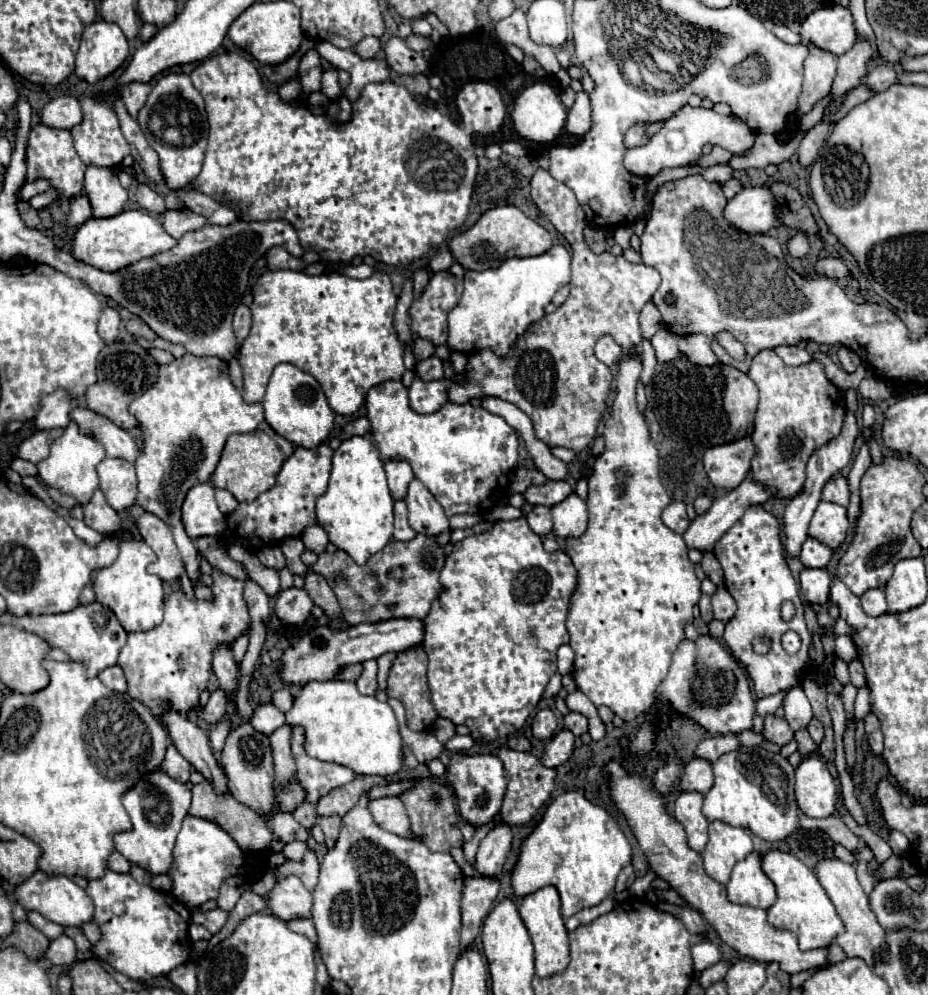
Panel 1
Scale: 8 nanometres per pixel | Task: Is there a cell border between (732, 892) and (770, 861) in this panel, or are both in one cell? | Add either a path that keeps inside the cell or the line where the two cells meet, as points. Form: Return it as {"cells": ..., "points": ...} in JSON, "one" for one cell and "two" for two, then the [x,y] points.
{"cells":"two","points":[[761,853],[761,868],[767,875],[767,878],[775,885],[777,893],[776,902],[767,911]]}

